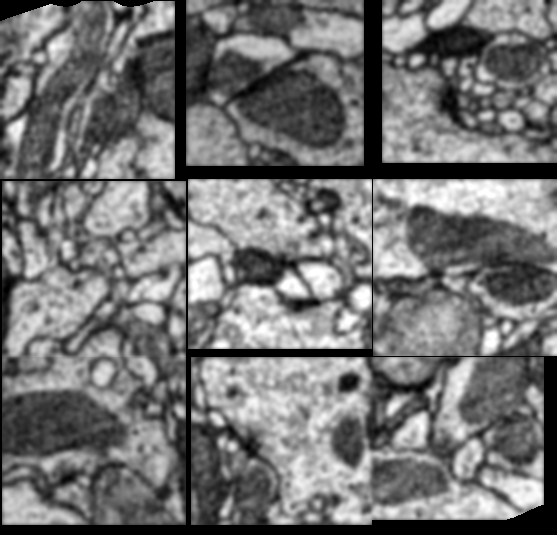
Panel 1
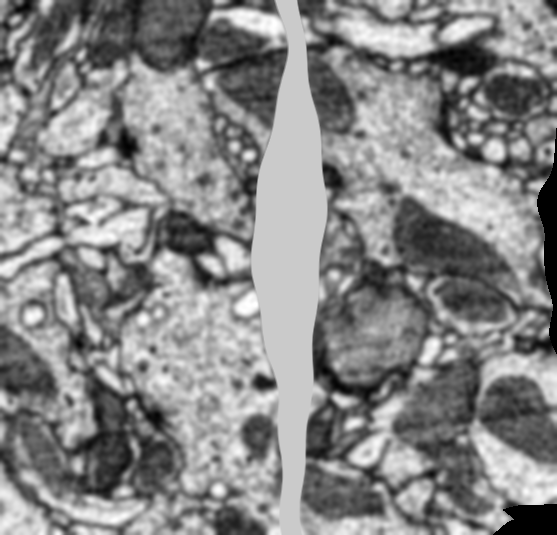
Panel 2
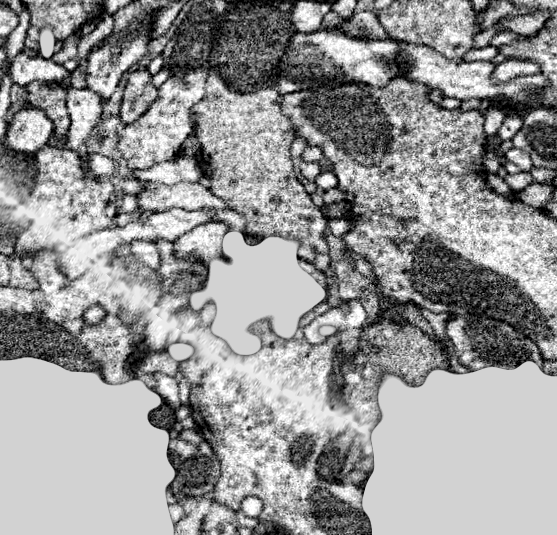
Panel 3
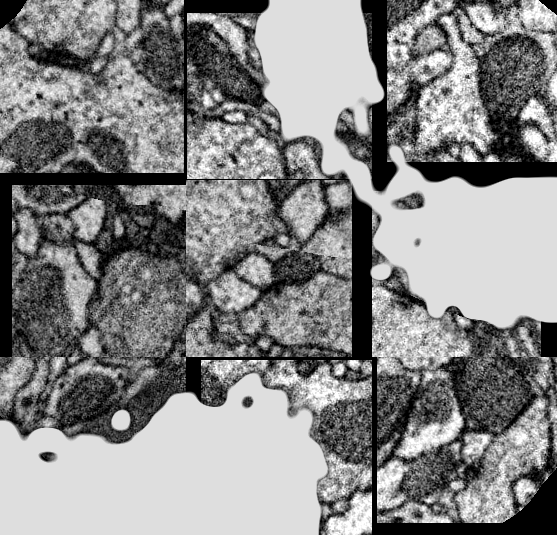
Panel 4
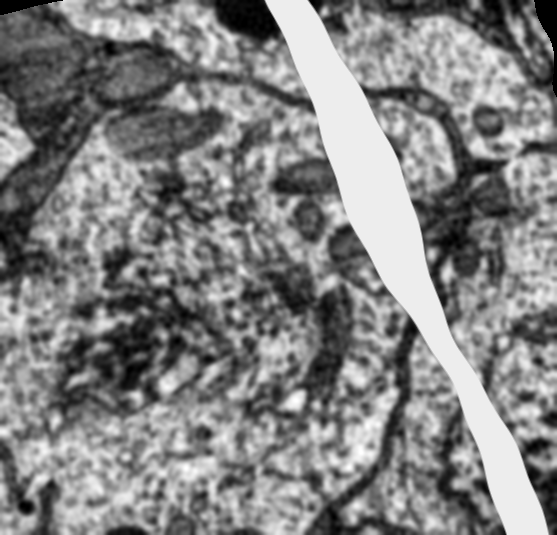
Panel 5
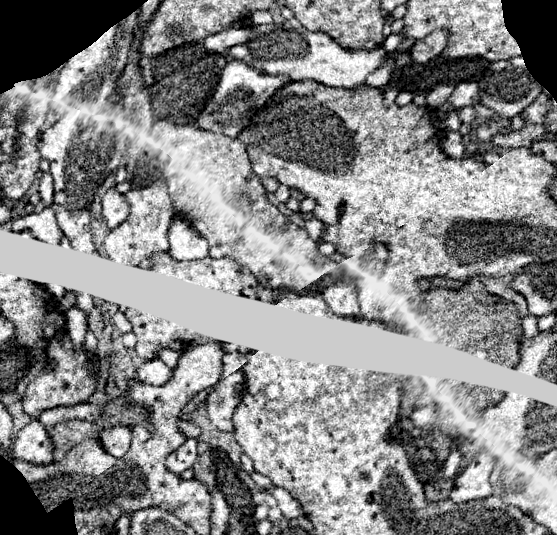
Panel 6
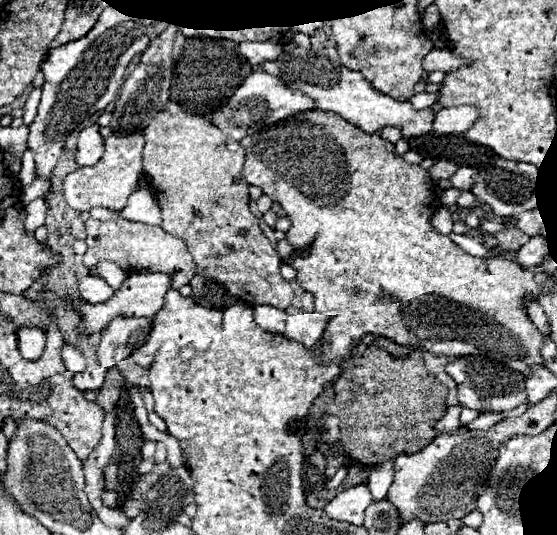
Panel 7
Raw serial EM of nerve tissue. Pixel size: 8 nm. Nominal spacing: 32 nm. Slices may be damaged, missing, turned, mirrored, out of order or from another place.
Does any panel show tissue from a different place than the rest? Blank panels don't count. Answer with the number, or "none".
5

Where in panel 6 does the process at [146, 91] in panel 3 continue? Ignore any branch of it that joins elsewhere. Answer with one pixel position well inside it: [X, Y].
[116, 211]

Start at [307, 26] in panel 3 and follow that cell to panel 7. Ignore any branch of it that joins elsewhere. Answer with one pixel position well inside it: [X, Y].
[258, 54]

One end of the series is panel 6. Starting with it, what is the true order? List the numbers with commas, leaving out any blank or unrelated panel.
6, 7, 4, 1, 2, 3

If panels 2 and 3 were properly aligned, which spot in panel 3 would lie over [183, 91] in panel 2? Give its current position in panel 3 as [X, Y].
[262, 112]

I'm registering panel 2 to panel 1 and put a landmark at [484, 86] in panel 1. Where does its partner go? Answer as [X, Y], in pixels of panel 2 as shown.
[478, 111]

